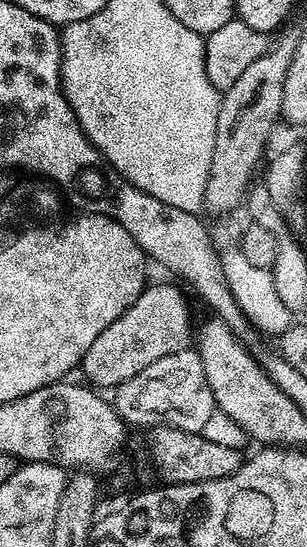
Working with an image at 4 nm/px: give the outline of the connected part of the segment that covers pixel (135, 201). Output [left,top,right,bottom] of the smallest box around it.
[113,180,253,340]

